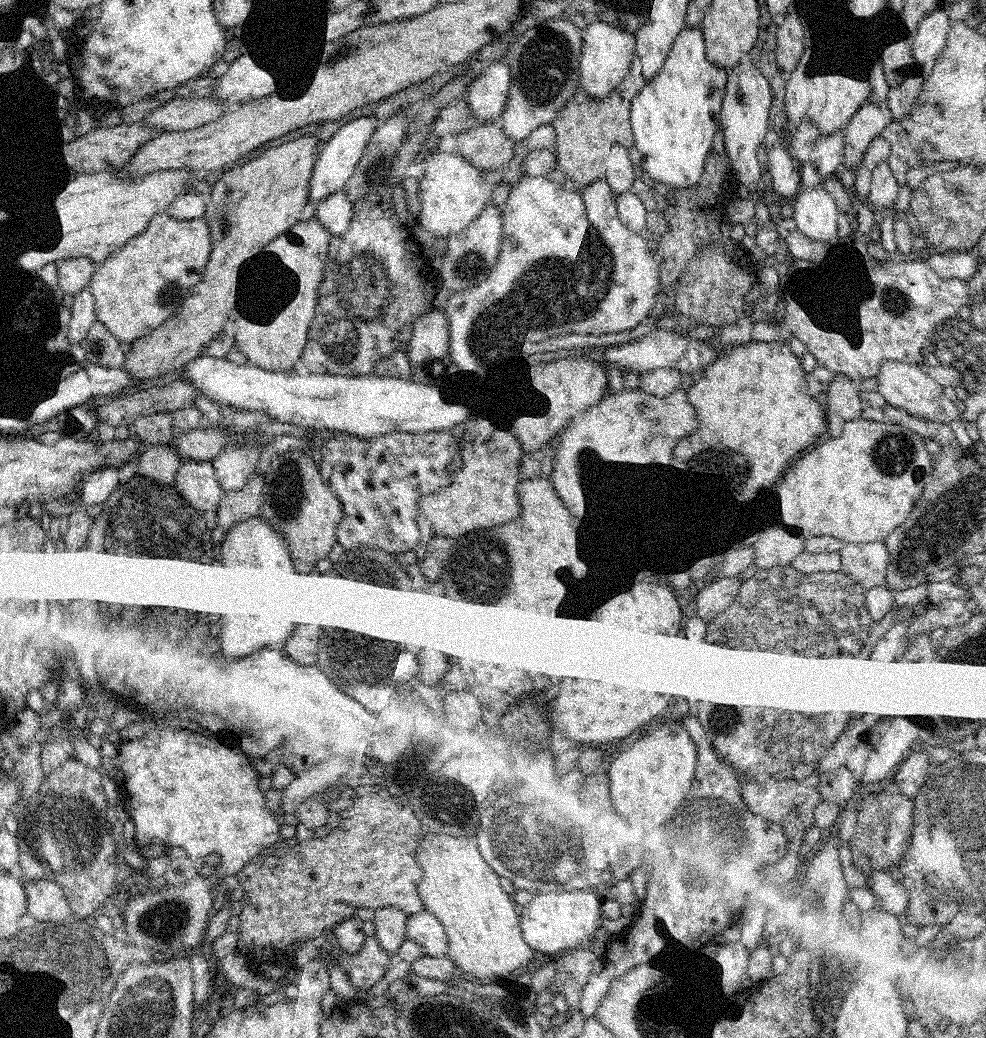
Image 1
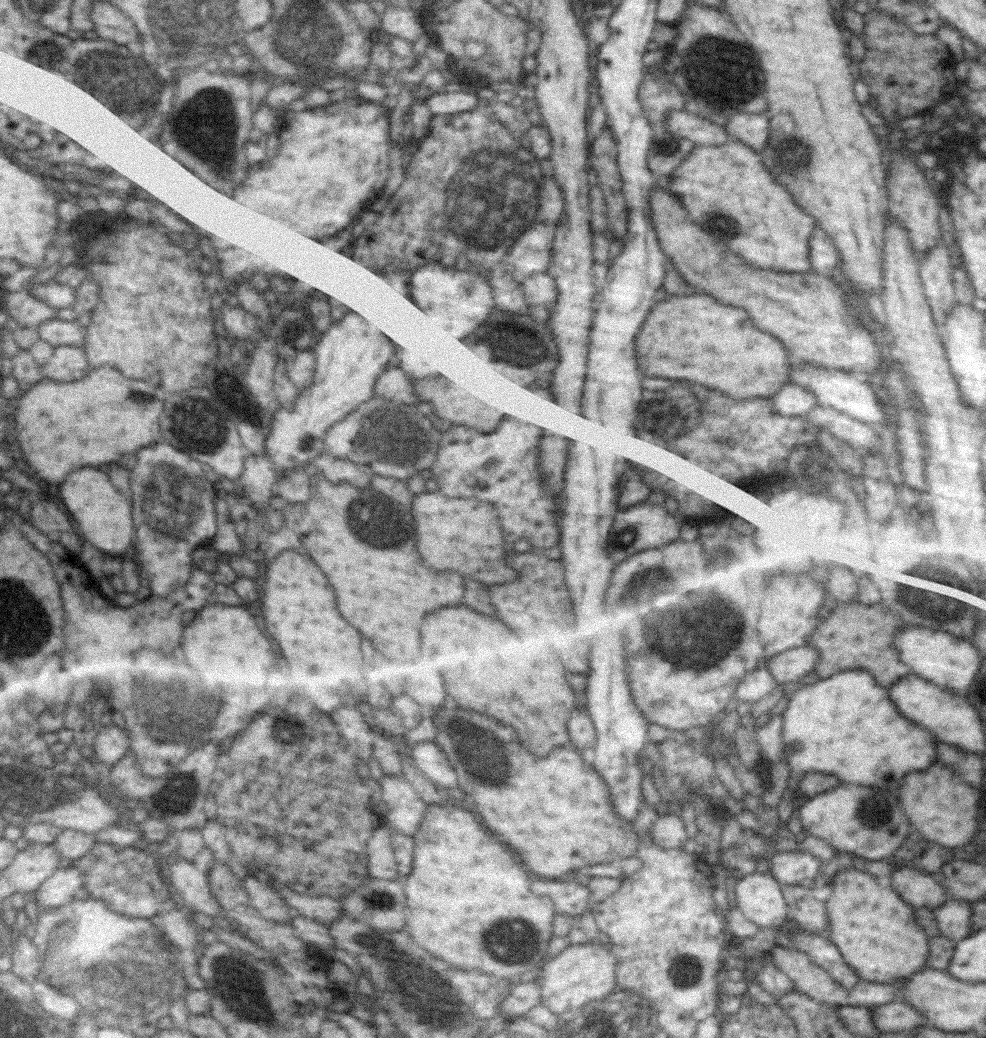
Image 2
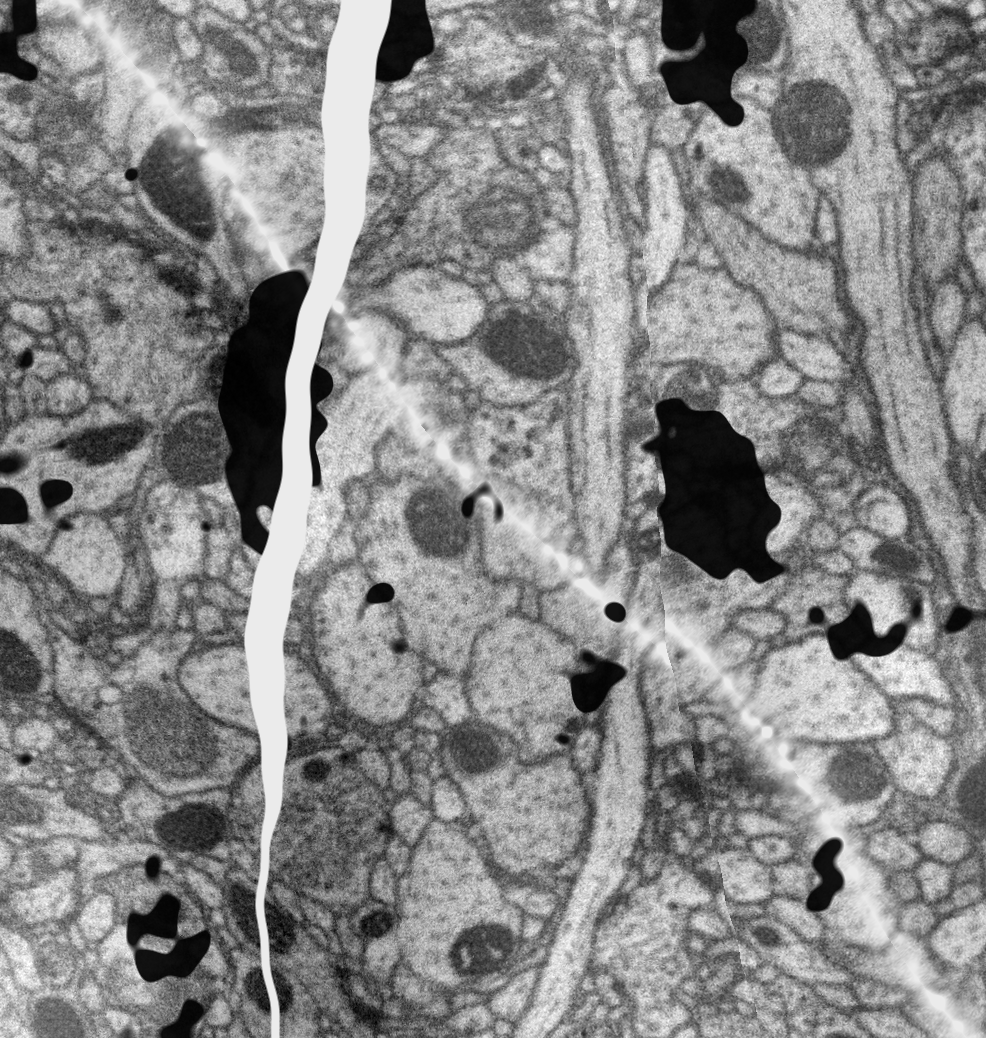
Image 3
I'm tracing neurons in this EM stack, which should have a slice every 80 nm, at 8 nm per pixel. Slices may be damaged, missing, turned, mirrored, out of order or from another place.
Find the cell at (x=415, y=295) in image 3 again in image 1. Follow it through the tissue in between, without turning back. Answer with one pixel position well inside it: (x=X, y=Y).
(x=258, y=562)

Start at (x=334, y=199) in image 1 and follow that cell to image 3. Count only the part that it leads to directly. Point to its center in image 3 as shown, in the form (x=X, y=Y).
(x=778, y=379)

